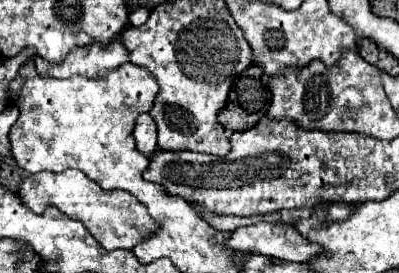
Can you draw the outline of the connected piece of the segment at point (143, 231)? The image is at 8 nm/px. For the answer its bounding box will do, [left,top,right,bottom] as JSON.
[19,170,157,250]

